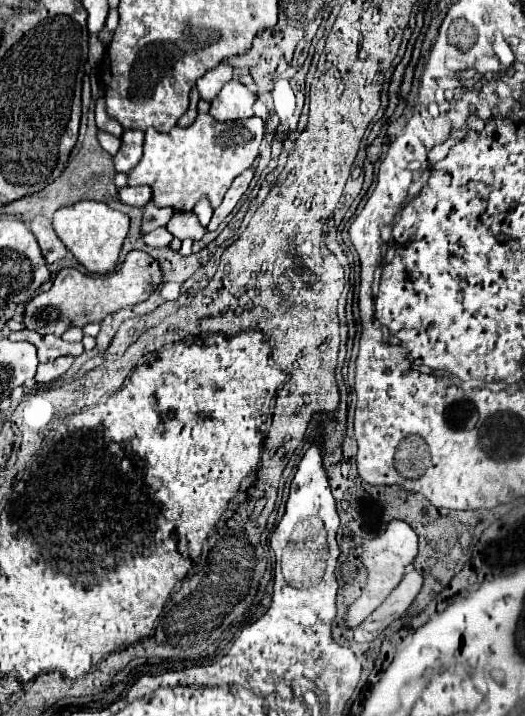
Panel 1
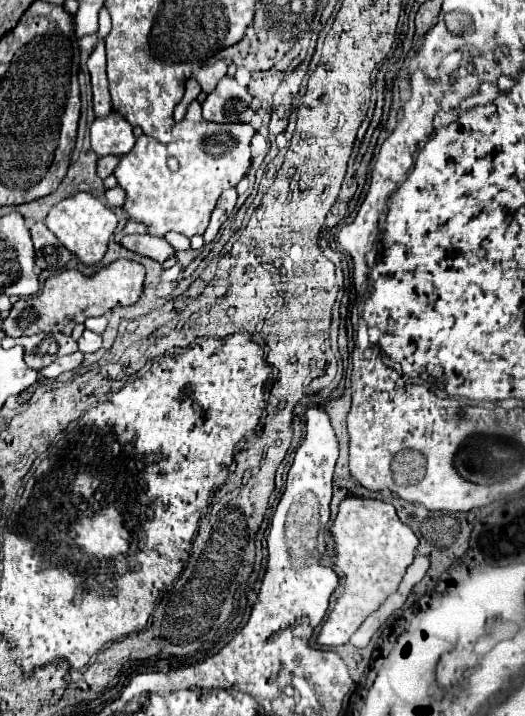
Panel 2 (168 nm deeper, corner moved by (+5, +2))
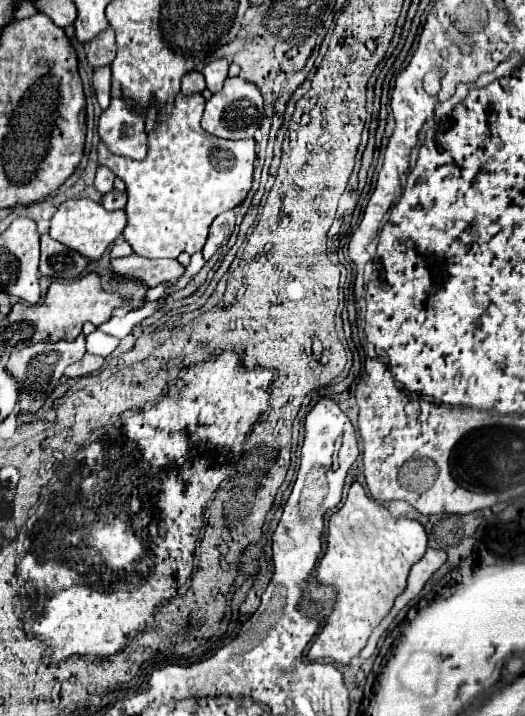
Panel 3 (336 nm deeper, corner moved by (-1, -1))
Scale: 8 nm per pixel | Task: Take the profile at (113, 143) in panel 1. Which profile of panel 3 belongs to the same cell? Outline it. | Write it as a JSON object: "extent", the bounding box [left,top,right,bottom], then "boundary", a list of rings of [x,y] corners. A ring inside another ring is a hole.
{"extent":[98,98,146,160],"boundary":[[[112,98],[110,108],[100,116],[98,134],[112,154],[142,160],[146,156],[144,118],[130,108],[124,98]]]}

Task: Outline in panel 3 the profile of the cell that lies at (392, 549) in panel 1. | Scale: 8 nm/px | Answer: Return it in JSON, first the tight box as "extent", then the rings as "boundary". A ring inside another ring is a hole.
{"extent":[308,482,424,664],"boundary":[[[354,482],[344,506],[330,516],[328,548],[318,564],[318,580],[336,586],[338,598],[320,636],[310,646],[308,658],[332,658],[340,664],[348,664],[350,658],[358,656],[374,626],[380,624],[396,596],[404,590],[412,564],[416,564],[424,552],[424,526],[410,518],[392,518],[382,504],[368,498],[364,488]]]}

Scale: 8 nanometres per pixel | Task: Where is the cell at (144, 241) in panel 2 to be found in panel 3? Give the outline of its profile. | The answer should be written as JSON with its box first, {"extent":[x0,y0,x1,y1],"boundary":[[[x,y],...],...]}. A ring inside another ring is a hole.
{"extent":[112,254,184,286],"boundary":[[[130,254],[124,258],[112,258],[112,272],[120,276],[136,276],[148,286],[156,286],[160,282],[176,282],[184,274],[184,266],[172,258],[144,258],[138,254]]]}

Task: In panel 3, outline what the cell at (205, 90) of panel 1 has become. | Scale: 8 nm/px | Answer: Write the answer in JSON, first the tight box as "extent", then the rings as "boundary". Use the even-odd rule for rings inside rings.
{"extent":[202,58,228,94],"boundary":[[[224,58],[214,60],[214,62],[210,62],[210,64],[204,66],[202,74],[204,74],[204,78],[206,78],[208,90],[210,90],[212,94],[216,94],[216,92],[222,90],[224,80],[228,78],[228,62],[226,62]]]}

